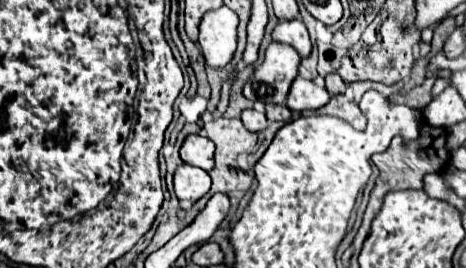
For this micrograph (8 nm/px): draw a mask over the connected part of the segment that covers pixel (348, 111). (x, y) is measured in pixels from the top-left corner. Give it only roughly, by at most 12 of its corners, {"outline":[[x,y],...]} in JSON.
{"outline":[[333,96],[321,114],[337,116],[355,130],[365,128],[359,106],[345,96]]}

